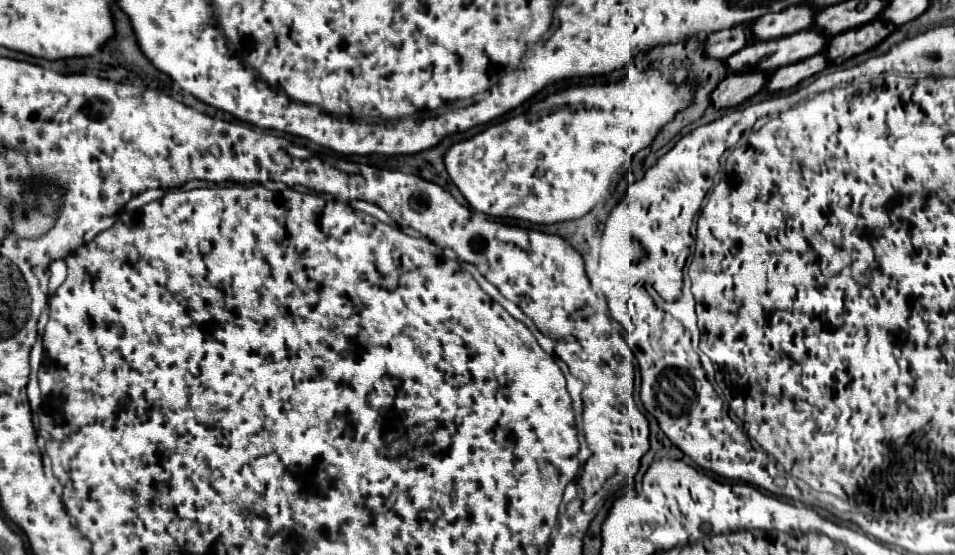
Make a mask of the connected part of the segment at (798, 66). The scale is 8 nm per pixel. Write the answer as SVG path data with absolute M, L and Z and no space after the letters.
M815 54L811 58L805 58L801 62L783 66L771 74L771 82L767 82L767 90L785 90L797 86L801 80L807 80L819 72L823 72L827 66L827 56Z

